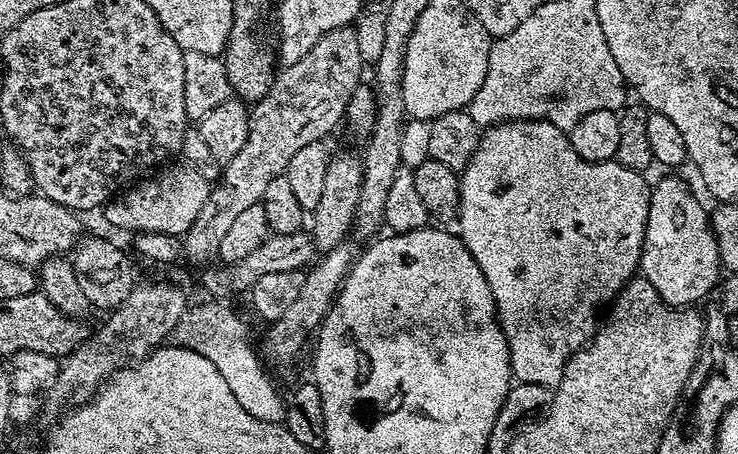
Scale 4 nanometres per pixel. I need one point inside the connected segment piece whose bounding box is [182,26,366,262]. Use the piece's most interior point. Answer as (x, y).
(309, 99)

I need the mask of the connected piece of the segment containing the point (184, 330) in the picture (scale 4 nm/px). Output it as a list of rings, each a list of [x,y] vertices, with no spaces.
[[[208,302],[189,307],[178,318],[178,326],[174,326],[170,340],[175,347],[189,348],[214,362],[218,366],[218,374],[226,378],[230,390],[234,390],[234,398],[242,402],[242,410],[246,414],[254,414],[254,418],[262,418],[262,422],[283,424],[288,405],[285,397],[280,397],[276,384],[264,373],[265,365],[261,357],[252,349],[252,340],[248,337],[248,328],[244,320],[224,302]]]

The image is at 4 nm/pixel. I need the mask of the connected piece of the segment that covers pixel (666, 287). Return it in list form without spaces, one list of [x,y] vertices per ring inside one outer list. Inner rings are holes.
[[[668,174],[665,180],[651,185],[650,210],[646,222],[644,245],[640,251],[639,271],[648,279],[650,286],[660,295],[661,300],[673,304],[675,308],[686,308],[699,305],[699,300],[713,295],[714,289],[722,279],[722,265],[716,235],[712,232],[712,222],[709,209],[700,205],[700,200],[688,189],[684,180],[679,180],[679,175]]]

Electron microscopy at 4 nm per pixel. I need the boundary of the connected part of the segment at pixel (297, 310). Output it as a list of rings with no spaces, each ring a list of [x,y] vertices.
[[[343,242],[334,246],[329,252],[323,253],[307,269],[298,299],[289,306],[286,314],[282,314],[282,318],[271,321],[265,327],[268,328],[264,332],[264,352],[262,348],[265,361],[273,360],[276,364],[288,363],[303,350],[304,339],[307,338],[308,332],[315,333],[319,329],[325,314],[336,300],[336,294],[340,291],[340,285],[343,284],[348,269],[352,267],[354,252],[351,252],[347,246],[348,244]]]

